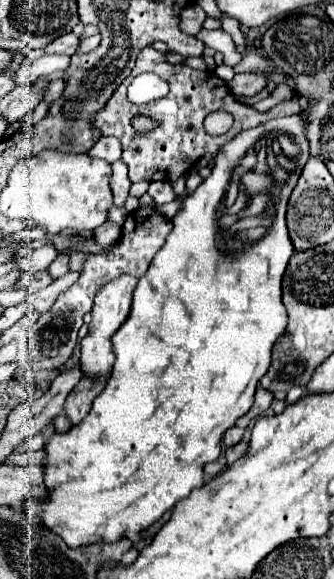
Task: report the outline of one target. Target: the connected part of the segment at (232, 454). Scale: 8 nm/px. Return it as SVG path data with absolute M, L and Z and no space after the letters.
M251 423L251 425L247 427L247 433L245 433L243 441L240 441L237 445L226 450L225 459L227 462L227 466L232 465L237 459L247 453L249 445L249 435L251 435L251 427L253 427L253 423Z

